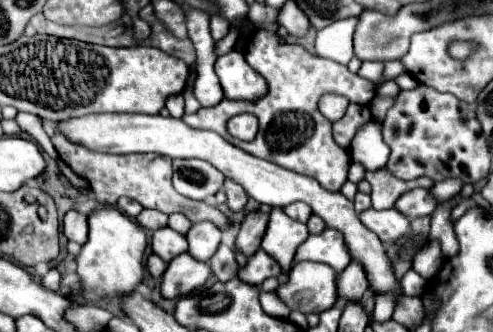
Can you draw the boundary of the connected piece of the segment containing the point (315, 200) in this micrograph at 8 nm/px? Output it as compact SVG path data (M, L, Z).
M90 114L84 118L70 118L68 122L60 122L58 126L60 126L58 130L68 140L80 142L80 144L84 144L92 150L98 150L98 152L112 152L112 154L154 152L154 154L162 154L168 158L206 160L212 166L216 166L226 178L238 182L248 192L248 196L260 204L284 208L292 202L306 202L312 208L312 212L326 222L328 228L334 228L344 236L344 244L350 252L350 258L354 262L360 262L360 266L364 266L364 272L368 274L368 288L372 290L372 294L374 296L392 294L394 304L398 304L402 290L400 290L400 284L394 276L394 268L392 268L392 262L386 254L384 244L380 242L380 238L372 230L368 230L360 222L360 218L354 212L352 200L348 200L340 192L324 190L314 178L290 172L290 170L276 166L268 160L256 158L256 156L232 146L220 134L190 128L180 118L164 118L160 114L156 114L156 116L148 116L148 114Z

